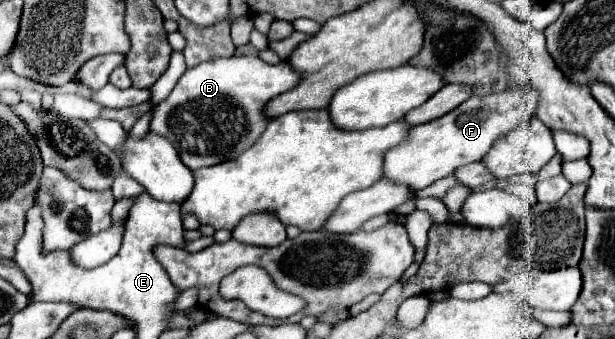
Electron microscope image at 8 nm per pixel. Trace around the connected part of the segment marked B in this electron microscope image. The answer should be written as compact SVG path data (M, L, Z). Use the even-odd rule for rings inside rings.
M232 56L202 62L188 68L174 90L154 108L150 132L164 136L174 144L190 170L214 166L222 160L234 160L264 132L268 120L262 114L264 104L288 88L294 88L300 74L290 64L270 66L258 56Z

